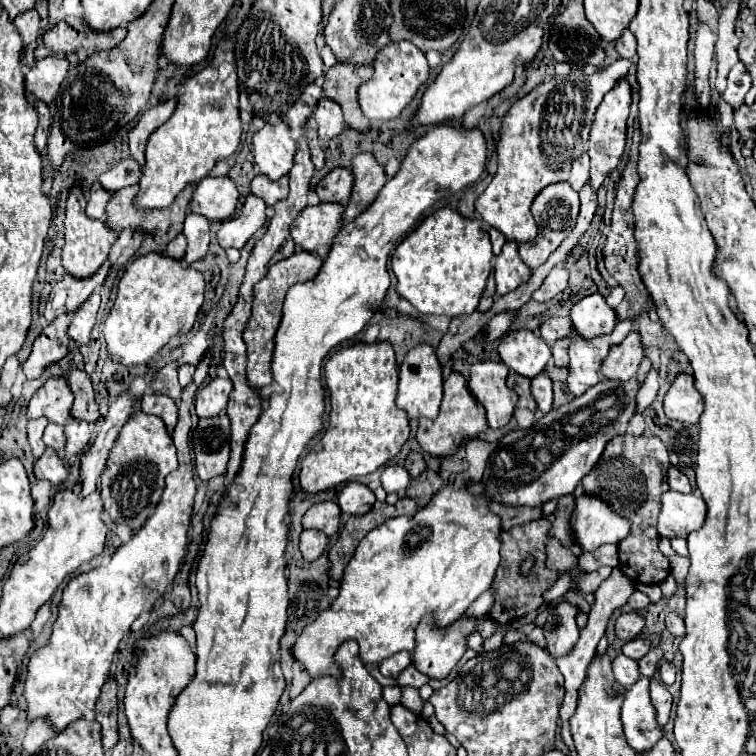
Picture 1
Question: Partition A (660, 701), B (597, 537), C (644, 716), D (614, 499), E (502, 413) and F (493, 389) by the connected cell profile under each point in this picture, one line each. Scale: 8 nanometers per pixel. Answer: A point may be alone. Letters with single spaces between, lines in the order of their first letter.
A
B
C
D
E F

